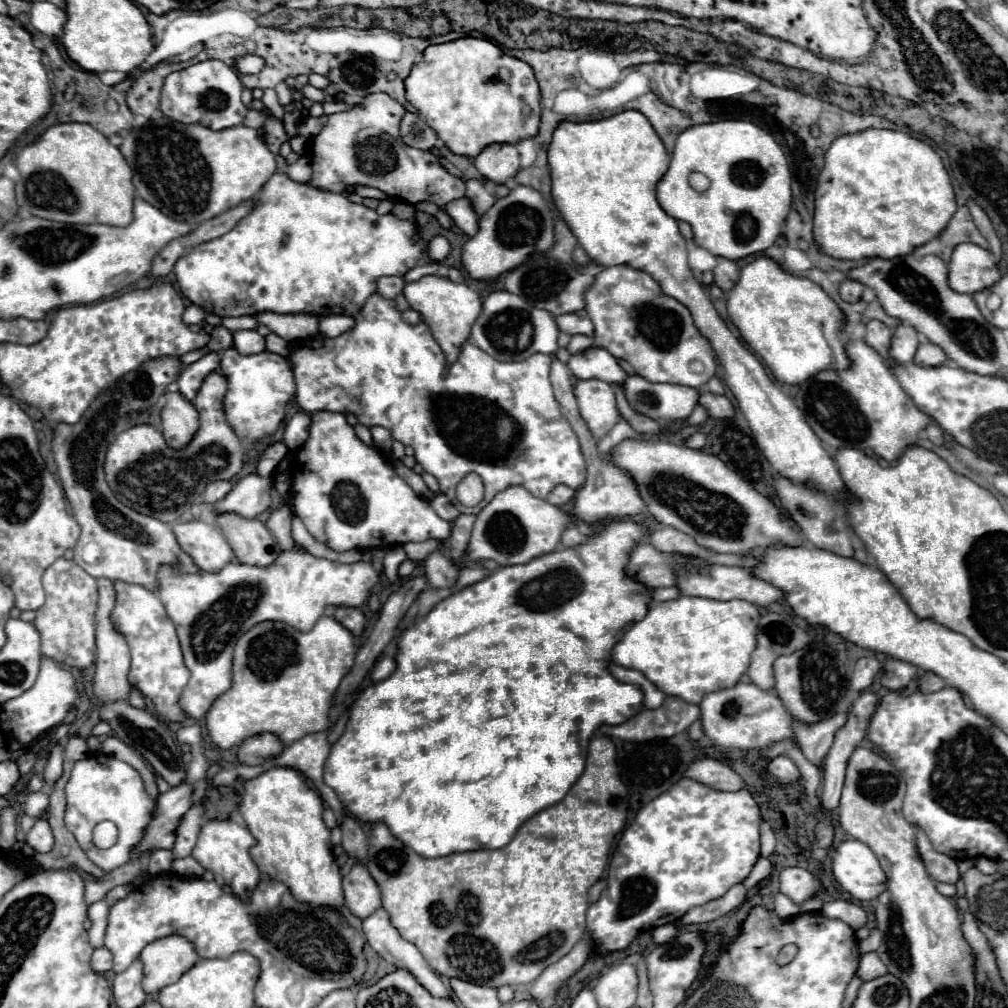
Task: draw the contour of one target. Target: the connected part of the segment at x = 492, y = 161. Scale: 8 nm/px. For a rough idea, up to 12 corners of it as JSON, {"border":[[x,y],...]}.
{"border":[[488,145],[472,161],[498,185],[520,171],[516,145]]}

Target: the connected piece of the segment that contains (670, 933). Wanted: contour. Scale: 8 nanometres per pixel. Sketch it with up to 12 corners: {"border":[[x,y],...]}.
{"border":[[660,925],[652,931],[654,943],[666,943],[678,933],[672,925]]}

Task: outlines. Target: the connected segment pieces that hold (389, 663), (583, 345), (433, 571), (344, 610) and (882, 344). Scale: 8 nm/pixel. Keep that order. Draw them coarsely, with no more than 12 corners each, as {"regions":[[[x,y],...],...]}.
{"regions":[[[383,655],[371,673],[375,682],[388,678],[396,669],[393,657]],[[574,335],[568,351],[572,355],[594,347],[594,339],[586,335]],[[434,551],[424,561],[428,583],[436,589],[456,585],[460,569]],[[338,607],[336,621],[354,637],[364,631],[364,613],[356,607]],[[876,319],[866,323],[866,343],[890,361],[892,329]]]}

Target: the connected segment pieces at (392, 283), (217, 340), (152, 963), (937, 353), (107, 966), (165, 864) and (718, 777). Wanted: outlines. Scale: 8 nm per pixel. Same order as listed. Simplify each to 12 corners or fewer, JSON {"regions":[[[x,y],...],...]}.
{"regions":[[[380,277],[378,293],[394,299],[402,293],[402,277]],[[216,325],[208,351],[232,347],[232,333]],[[170,935],[146,945],[142,987],[148,995],[178,981],[198,955]],[[922,343],[914,355],[916,365],[934,367],[946,353],[934,343]],[[106,947],[94,949],[92,969],[112,969],[112,953]],[[154,849],[148,857],[152,877],[168,873],[174,861],[172,851]],[[716,759],[694,761],[686,777],[740,791],[742,777]]]}

